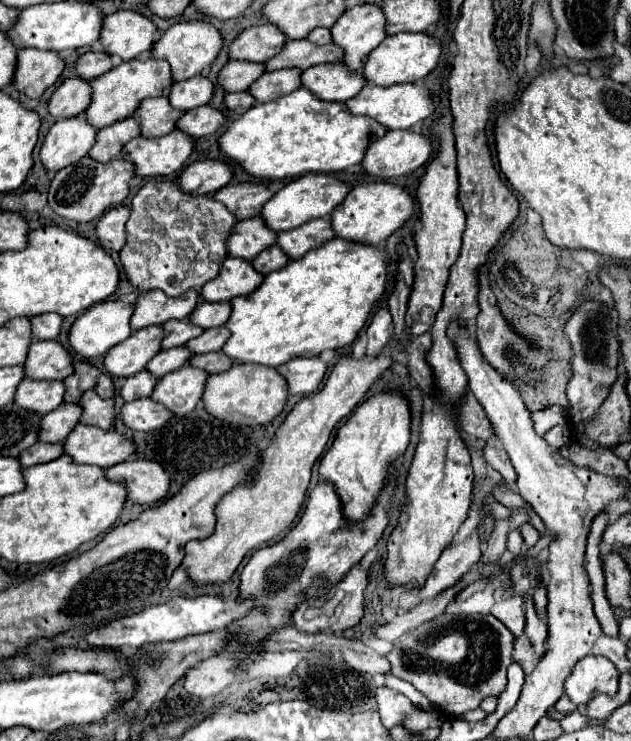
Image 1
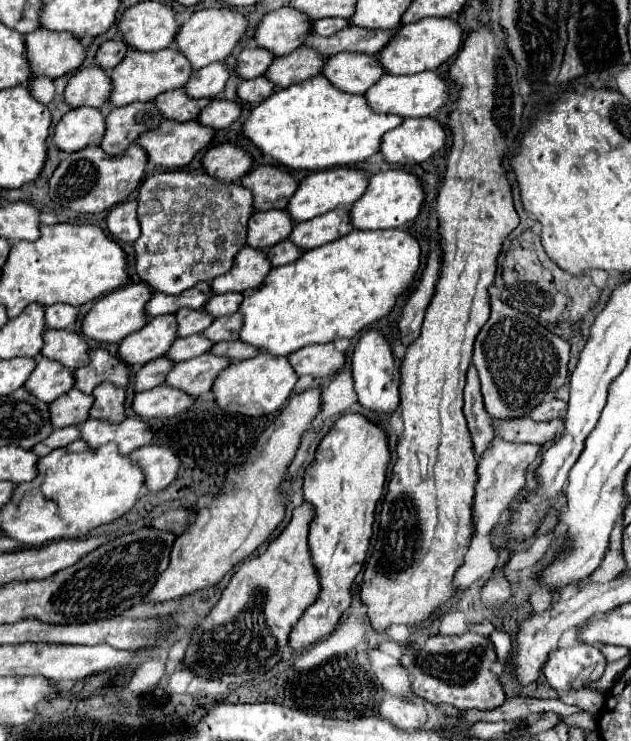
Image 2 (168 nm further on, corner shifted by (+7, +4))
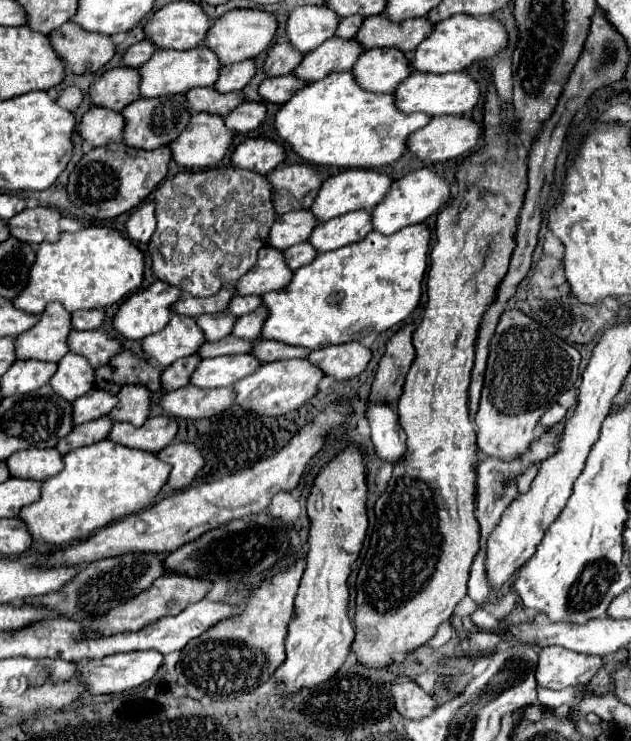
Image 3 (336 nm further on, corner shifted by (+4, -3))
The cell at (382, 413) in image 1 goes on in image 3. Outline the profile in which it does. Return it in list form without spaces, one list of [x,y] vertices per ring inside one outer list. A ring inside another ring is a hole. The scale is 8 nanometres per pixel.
[[[349,447],[317,475],[307,501],[311,519],[307,567],[295,598],[295,619],[289,623],[289,635],[285,639],[287,657],[271,677],[271,681],[285,685],[281,691],[283,697],[329,681],[349,655],[355,631],[347,615],[347,577],[351,575],[351,563],[359,557],[367,531],[365,499],[365,465],[359,449]],[[337,529],[343,529],[343,537],[337,537]]]

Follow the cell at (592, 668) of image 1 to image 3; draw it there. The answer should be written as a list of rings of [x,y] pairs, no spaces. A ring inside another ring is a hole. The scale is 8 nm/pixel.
[[[543,647],[537,661],[537,685],[559,691],[573,685],[583,685],[599,671],[601,657],[575,653],[565,647]]]

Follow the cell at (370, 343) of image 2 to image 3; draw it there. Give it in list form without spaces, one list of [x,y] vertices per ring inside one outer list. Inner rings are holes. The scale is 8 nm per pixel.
[[[369,405],[367,421],[371,425],[371,439],[377,451],[377,457],[383,463],[397,465],[405,455],[405,435],[399,427],[399,415],[393,405]]]

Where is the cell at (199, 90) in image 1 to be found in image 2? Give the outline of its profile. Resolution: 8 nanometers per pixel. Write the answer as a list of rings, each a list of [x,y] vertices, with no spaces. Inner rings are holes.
[[[214,62],[190,74],[184,90],[192,98],[216,98],[222,94],[226,80],[230,76],[230,68],[224,62]]]

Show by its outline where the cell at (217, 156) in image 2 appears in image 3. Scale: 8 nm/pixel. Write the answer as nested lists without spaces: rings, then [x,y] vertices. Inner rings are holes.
[[[257,137],[257,139],[243,141],[235,149],[231,161],[241,169],[249,169],[249,171],[267,175],[275,167],[279,167],[285,161],[285,157],[287,157],[287,153],[285,153],[283,143],[279,143],[275,139]]]

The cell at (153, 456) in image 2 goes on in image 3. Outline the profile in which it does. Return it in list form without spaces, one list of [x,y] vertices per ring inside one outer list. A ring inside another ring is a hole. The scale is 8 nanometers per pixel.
[[[171,443],[163,451],[159,451],[157,457],[173,467],[167,481],[171,489],[187,487],[199,473],[199,469],[205,465],[203,453],[193,443]]]

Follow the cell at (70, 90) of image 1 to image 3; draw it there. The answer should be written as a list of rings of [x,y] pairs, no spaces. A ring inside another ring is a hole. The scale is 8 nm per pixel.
[[[115,67],[101,75],[101,79],[91,85],[91,101],[95,105],[123,111],[129,103],[139,97],[139,69],[133,67]]]

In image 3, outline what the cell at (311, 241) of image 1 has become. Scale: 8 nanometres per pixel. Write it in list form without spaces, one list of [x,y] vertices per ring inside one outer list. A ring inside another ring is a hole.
[[[351,211],[341,217],[335,217],[327,223],[319,223],[315,227],[315,231],[311,233],[309,243],[321,253],[335,251],[339,247],[361,241],[369,231],[373,231],[371,213],[369,211]]]

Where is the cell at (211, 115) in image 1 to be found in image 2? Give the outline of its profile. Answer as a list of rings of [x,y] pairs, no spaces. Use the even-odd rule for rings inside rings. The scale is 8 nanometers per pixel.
[[[214,98],[204,110],[200,110],[200,114],[196,116],[196,122],[214,130],[224,130],[234,120],[238,120],[238,116],[240,116],[240,104]]]

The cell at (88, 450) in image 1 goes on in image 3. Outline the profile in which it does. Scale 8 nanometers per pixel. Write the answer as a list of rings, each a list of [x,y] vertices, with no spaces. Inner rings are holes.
[[[159,415],[159,417],[149,417],[145,425],[135,427],[131,423],[115,423],[109,439],[127,447],[135,447],[135,449],[143,449],[143,451],[161,451],[163,447],[167,447],[175,435],[177,435],[177,419],[171,419],[167,415]]]

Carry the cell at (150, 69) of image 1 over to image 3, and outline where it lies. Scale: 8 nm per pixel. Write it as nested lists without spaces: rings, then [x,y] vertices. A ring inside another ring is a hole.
[[[205,45],[187,49],[187,51],[175,51],[175,49],[157,49],[155,55],[143,63],[141,71],[141,97],[159,97],[159,95],[175,95],[175,93],[187,93],[193,87],[209,87],[215,85],[219,77],[219,57],[215,51],[211,51]]]

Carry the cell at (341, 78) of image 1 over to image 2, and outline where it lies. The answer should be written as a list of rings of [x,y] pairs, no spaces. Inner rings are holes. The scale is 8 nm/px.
[[[340,52],[324,62],[320,74],[344,92],[364,94],[384,74],[384,70],[380,70],[376,56]]]

